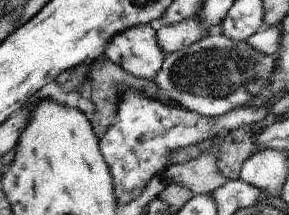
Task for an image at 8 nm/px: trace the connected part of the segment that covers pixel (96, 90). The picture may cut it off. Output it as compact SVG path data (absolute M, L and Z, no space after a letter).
M104 55L99 56L90 64L89 89L87 89L85 95L94 103L94 113L91 115L91 125L94 125L95 133L98 133L101 137L106 134L109 126L114 124L118 101L116 91L120 96L127 88L131 87L136 90L144 91L150 98L155 98L162 102L164 101L166 104L181 107L181 105L176 102L169 100L168 97L165 96L164 91L161 91L153 80L138 78L127 73L122 67L115 65L115 63Z

